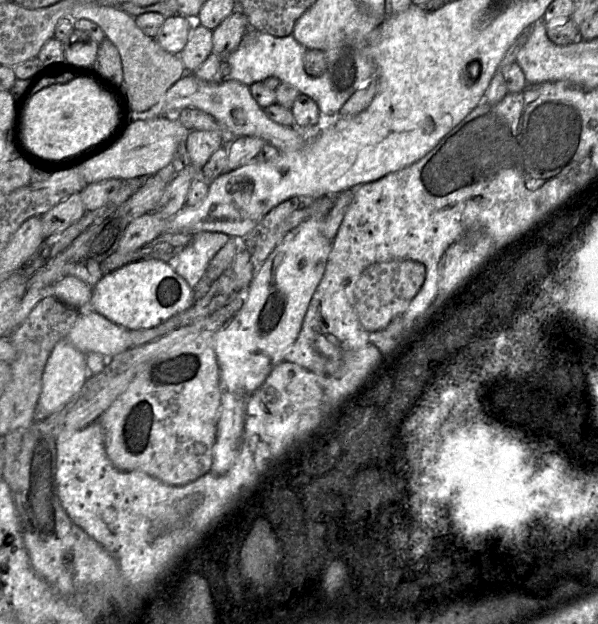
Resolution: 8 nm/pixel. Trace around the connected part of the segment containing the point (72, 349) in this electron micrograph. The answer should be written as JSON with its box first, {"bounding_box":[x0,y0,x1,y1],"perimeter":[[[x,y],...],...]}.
{"bounding_box":[38,338,88,419],"perimeter":[[[67,338],[60,340],[47,360],[38,402],[38,419],[63,408],[82,388],[88,378],[86,355]]]}

